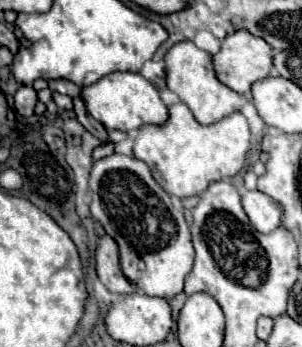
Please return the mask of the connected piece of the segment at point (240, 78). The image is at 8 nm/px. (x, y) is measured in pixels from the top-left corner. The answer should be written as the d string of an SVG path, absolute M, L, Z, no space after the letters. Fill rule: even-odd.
M237 30L231 36L225 36L225 40L221 40L221 50L213 56L213 68L219 82L239 94L245 94L251 90L251 84L255 80L263 80L269 76L273 68L271 46L263 38L253 36L249 30Z

